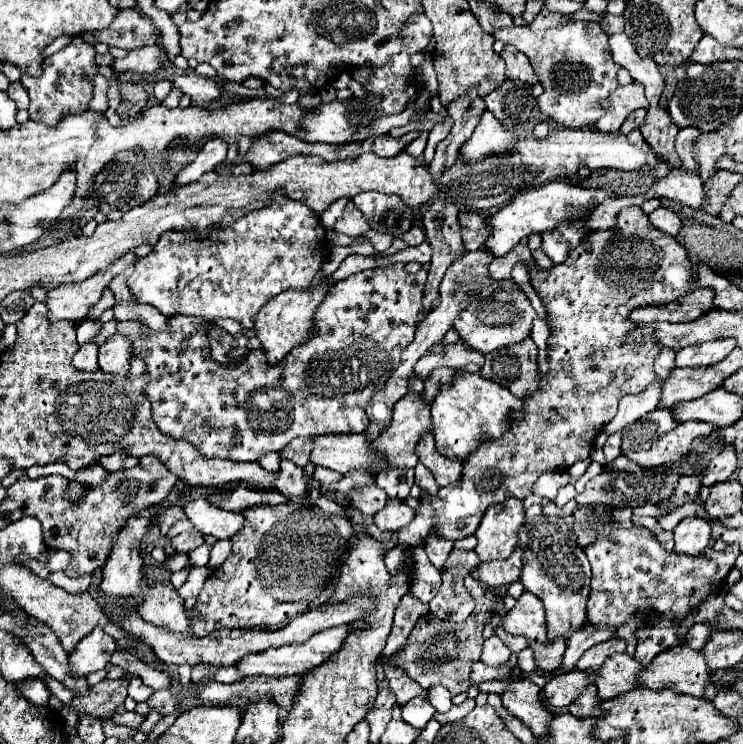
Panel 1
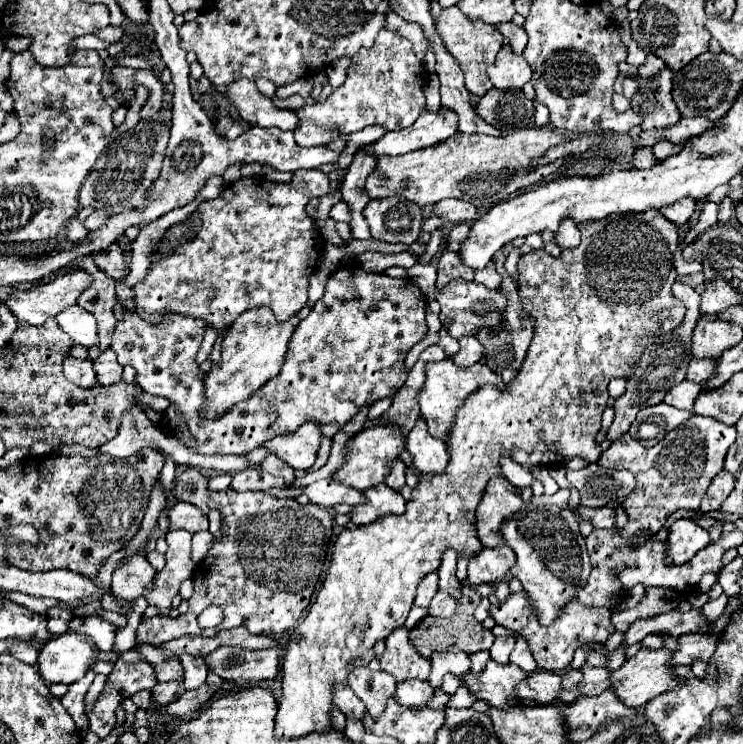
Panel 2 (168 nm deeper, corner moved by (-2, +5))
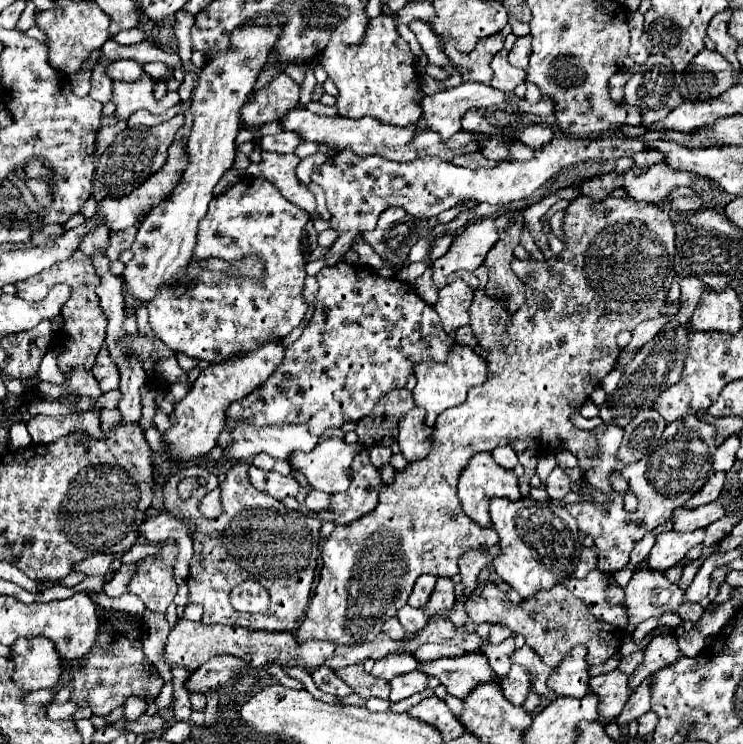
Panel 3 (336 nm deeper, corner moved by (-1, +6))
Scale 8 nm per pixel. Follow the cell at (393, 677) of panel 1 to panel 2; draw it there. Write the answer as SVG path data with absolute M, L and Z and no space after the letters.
M397 628L387 636L387 648L379 658L381 670L395 676L397 682L407 678L421 678L427 680L429 676L429 660L419 656L413 646L409 644L409 630Z

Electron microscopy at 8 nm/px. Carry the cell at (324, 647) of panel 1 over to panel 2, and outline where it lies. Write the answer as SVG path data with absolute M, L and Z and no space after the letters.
M223 646L207 654L205 664L221 680L243 686L253 680L273 680L279 666L279 648L275 650L243 650Z

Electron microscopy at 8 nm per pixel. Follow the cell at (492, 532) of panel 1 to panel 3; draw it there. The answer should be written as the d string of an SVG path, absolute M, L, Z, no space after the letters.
M478 453L474 459L470 459L470 465L462 471L460 475L460 483L458 483L458 497L462 503L464 513L480 527L492 527L490 521L490 513L488 513L488 505L492 497L506 497L508 501L518 501L520 495L520 487L518 487L518 477L514 475L514 471L502 469L494 459L492 453Z

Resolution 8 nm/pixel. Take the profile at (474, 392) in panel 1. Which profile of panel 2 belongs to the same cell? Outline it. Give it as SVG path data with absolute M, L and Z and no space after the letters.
M445 358L441 362L427 362L425 376L427 376L425 384L417 394L417 400L421 406L421 416L425 418L431 436L443 438L443 440L447 440L447 434L451 430L451 422L455 420L455 410L459 406L463 406L463 402L467 400L467 396L471 392L479 390L483 384L495 384L499 388L505 388L505 382L499 378L499 374L489 370L489 366L485 362L477 362L469 368L461 368L461 366L453 364L451 358Z

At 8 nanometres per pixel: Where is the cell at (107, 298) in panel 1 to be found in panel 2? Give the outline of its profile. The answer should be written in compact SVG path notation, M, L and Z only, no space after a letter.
M93 256L75 258L73 262L67 264L67 268L71 268L73 271L85 270L87 274L93 276L91 284L79 296L77 306L81 306L83 310L91 312L95 316L95 320L97 320L99 342L95 346L87 348L87 360L95 360L103 350L107 350L111 346L111 334L113 334L115 324L117 324L117 320L113 316L115 280L95 266Z

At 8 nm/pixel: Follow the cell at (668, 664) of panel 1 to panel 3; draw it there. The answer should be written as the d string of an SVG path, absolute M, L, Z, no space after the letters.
M618 669L592 677L590 687L592 687L592 693L598 693L598 697L600 697L598 721L602 725L606 725L610 719L618 717L618 713L622 713L626 701L634 693L634 687L630 685L630 677Z

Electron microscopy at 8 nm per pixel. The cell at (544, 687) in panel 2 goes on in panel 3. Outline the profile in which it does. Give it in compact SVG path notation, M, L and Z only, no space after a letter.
M512 665L510 673L502 679L500 687L502 687L502 693L508 701L512 701L514 705L522 705L530 693L530 687L532 687L530 675L524 667Z

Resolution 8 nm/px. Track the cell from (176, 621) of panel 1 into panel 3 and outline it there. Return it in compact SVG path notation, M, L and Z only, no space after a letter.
M98 553L94 557L88 557L84 561L80 561L78 565L74 565L76 571L84 571L88 575L98 575L102 579L106 579L112 573L112 555L110 553Z

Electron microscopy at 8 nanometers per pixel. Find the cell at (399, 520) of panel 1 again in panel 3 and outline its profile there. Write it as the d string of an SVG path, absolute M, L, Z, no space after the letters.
M362 451L352 463L352 483L346 493L332 495L332 507L320 511L322 521L334 521L336 525L348 525L358 517L364 517L378 505L378 493L384 487L380 471L370 463L368 451Z

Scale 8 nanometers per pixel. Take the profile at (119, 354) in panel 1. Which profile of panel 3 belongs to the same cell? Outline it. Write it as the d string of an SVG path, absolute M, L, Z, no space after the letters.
M106 347L100 349L92 373L98 379L100 389L104 393L112 391L112 389L118 389L118 381L120 381L120 377L118 377L118 365L114 365L114 361L110 361L110 351Z

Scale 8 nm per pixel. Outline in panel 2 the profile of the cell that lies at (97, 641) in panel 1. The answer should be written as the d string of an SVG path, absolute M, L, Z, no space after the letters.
M81 634L51 638L37 656L37 670L45 684L73 684L95 664L97 650Z

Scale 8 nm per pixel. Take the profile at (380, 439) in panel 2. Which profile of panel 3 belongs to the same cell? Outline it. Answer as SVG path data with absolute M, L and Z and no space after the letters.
M324 439L308 455L294 453L290 463L294 469L302 471L308 483L326 493L340 493L350 487L350 465L354 453L366 449L362 443L346 443L344 439Z

